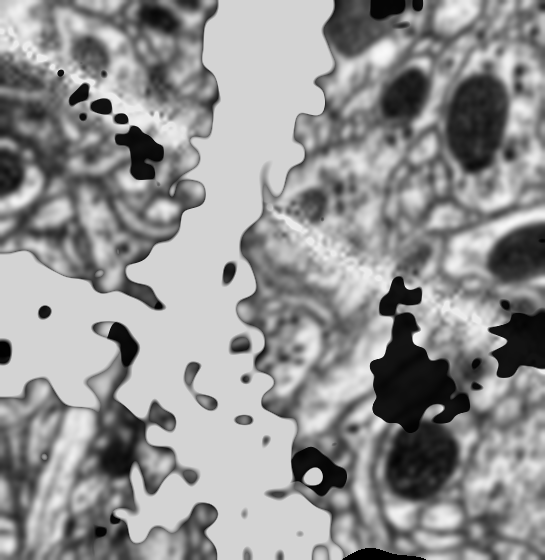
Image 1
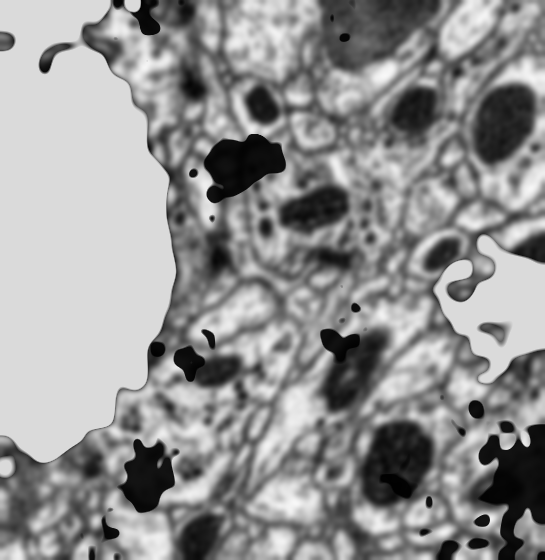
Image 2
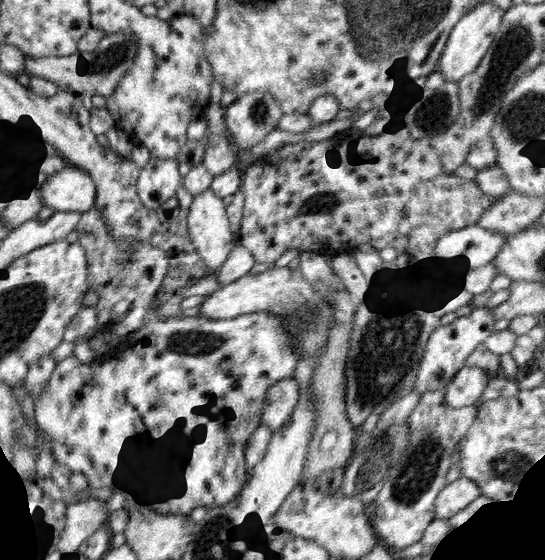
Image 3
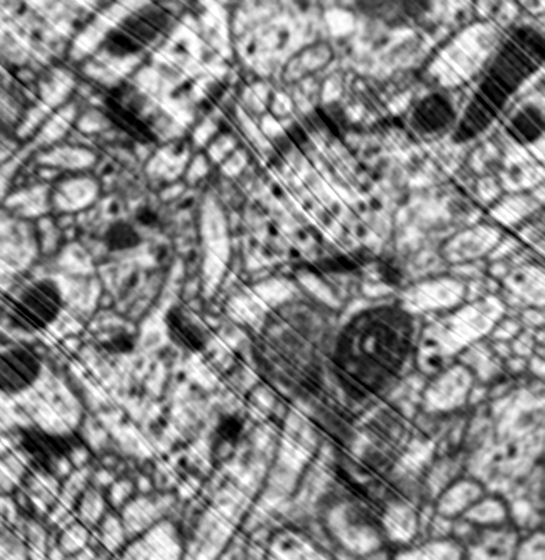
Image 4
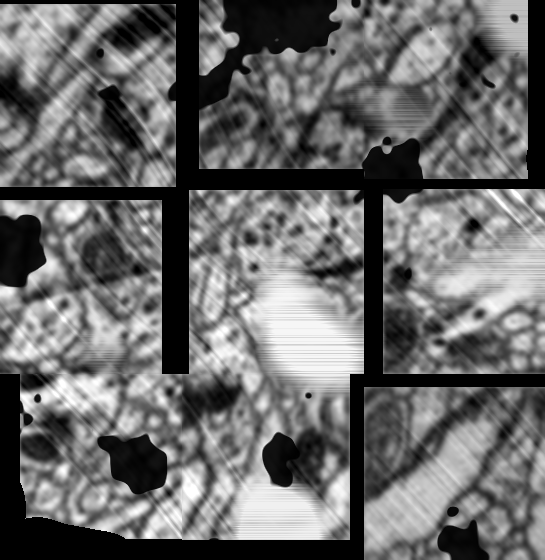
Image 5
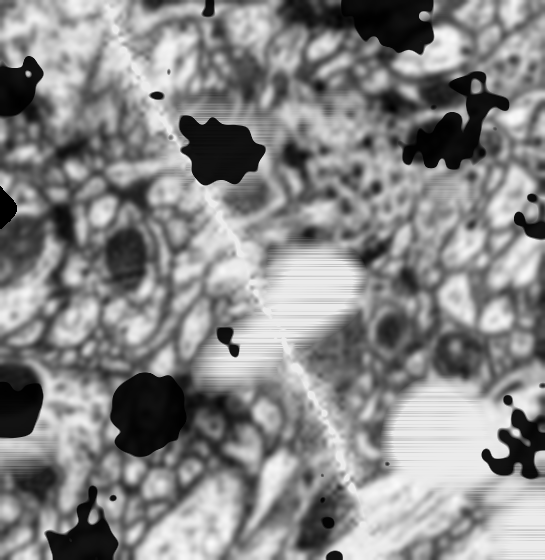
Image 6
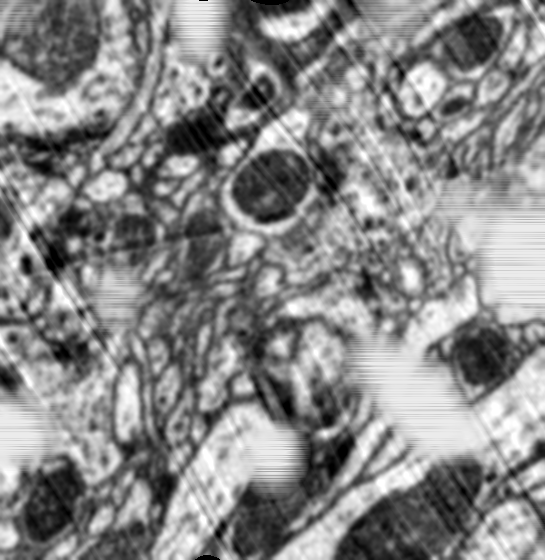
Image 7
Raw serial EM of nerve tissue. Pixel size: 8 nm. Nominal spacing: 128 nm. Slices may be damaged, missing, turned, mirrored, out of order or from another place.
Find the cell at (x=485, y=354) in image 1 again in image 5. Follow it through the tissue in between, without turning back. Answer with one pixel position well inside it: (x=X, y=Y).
(x=429, y=402)

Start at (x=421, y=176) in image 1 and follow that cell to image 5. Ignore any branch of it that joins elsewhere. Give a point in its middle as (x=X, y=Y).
(x=439, y=237)

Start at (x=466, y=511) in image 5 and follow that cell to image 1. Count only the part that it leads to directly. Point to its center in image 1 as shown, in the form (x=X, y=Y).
(x=446, y=516)

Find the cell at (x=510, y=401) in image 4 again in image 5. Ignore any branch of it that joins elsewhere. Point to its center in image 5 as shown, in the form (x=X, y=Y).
(x=505, y=475)

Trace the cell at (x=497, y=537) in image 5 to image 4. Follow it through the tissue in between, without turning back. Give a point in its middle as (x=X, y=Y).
(x=490, y=510)

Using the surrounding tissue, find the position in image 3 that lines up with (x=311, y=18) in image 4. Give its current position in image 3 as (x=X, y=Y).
(x=310, y=42)

